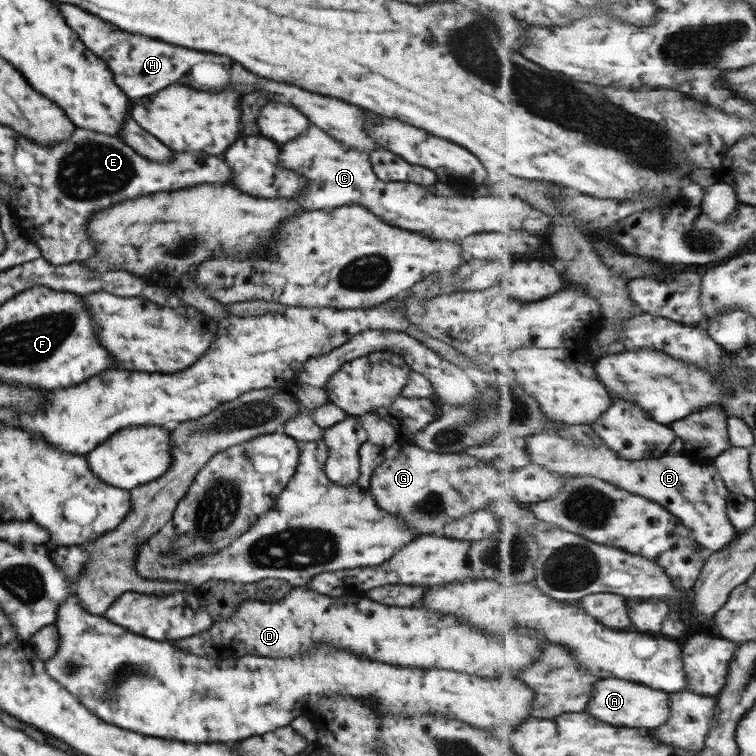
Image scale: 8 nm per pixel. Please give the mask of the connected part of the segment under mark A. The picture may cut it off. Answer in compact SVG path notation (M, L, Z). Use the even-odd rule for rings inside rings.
M622 678L601 679L593 688L592 700L589 701L587 712L592 714L597 721L609 723L615 727L631 729L655 729L669 722L672 717L671 694L663 690L641 685L637 682L623 680Z

